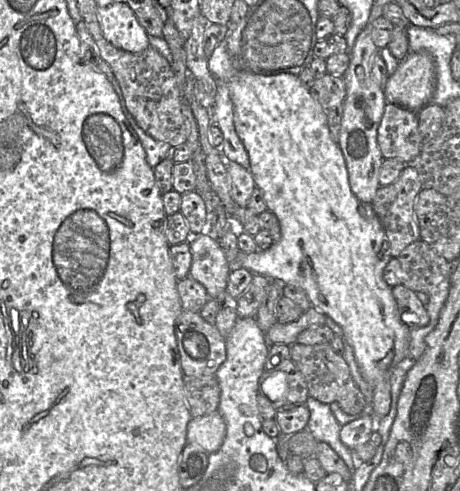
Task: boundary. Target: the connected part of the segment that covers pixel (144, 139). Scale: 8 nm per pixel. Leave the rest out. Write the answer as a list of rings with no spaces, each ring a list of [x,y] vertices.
[[[116,78],[111,79],[111,84],[118,96],[121,109],[131,127],[139,137],[142,146],[146,153],[147,163],[154,169],[165,158],[171,157],[171,151],[173,149],[167,142],[156,140],[148,135],[135,121],[126,107],[126,103],[122,94],[122,90]]]

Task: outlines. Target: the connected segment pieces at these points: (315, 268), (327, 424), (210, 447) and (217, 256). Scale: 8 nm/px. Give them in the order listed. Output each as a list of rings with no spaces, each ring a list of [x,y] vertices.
[[[222,41],[213,50],[211,56],[208,58],[208,68],[218,83],[225,84],[228,87],[233,103],[235,130],[247,150],[250,162],[249,170],[253,176],[256,187],[262,191],[268,210],[276,215],[281,225],[280,241],[273,243],[266,250],[257,250],[253,253],[243,253],[239,250],[237,266],[246,268],[253,274],[263,275],[271,281],[301,287],[306,292],[312,306],[330,317],[342,328],[344,338],[353,348],[361,375],[374,389],[380,381],[390,380],[393,369],[405,357],[409,347],[410,328],[404,325],[399,319],[392,288],[383,279],[384,268],[392,257],[390,255],[389,241],[373,210],[372,204],[361,202],[353,194],[349,185],[343,155],[339,147],[332,141],[326,116],[321,106],[314,100],[309,90],[303,85],[299,76],[291,73],[262,74],[242,71],[235,65],[225,41]]]
[[[310,396],[306,401],[310,412],[307,430],[318,442],[327,443],[344,460],[351,469],[357,468],[358,462],[353,451],[347,448],[340,439],[342,426],[337,422],[328,404],[322,403]]]
[[[218,411],[192,418],[187,427],[187,442],[202,447],[208,454],[220,449],[226,436],[226,424]]]
[[[208,231],[191,236],[188,241],[192,253],[189,276],[201,283],[210,299],[226,290],[233,268],[227,261],[218,240]]]

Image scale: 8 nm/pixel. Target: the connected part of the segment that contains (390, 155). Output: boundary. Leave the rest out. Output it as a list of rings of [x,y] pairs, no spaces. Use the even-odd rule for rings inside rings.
[[[388,103],[377,131],[377,142],[384,159],[412,164],[421,152],[418,111]]]

